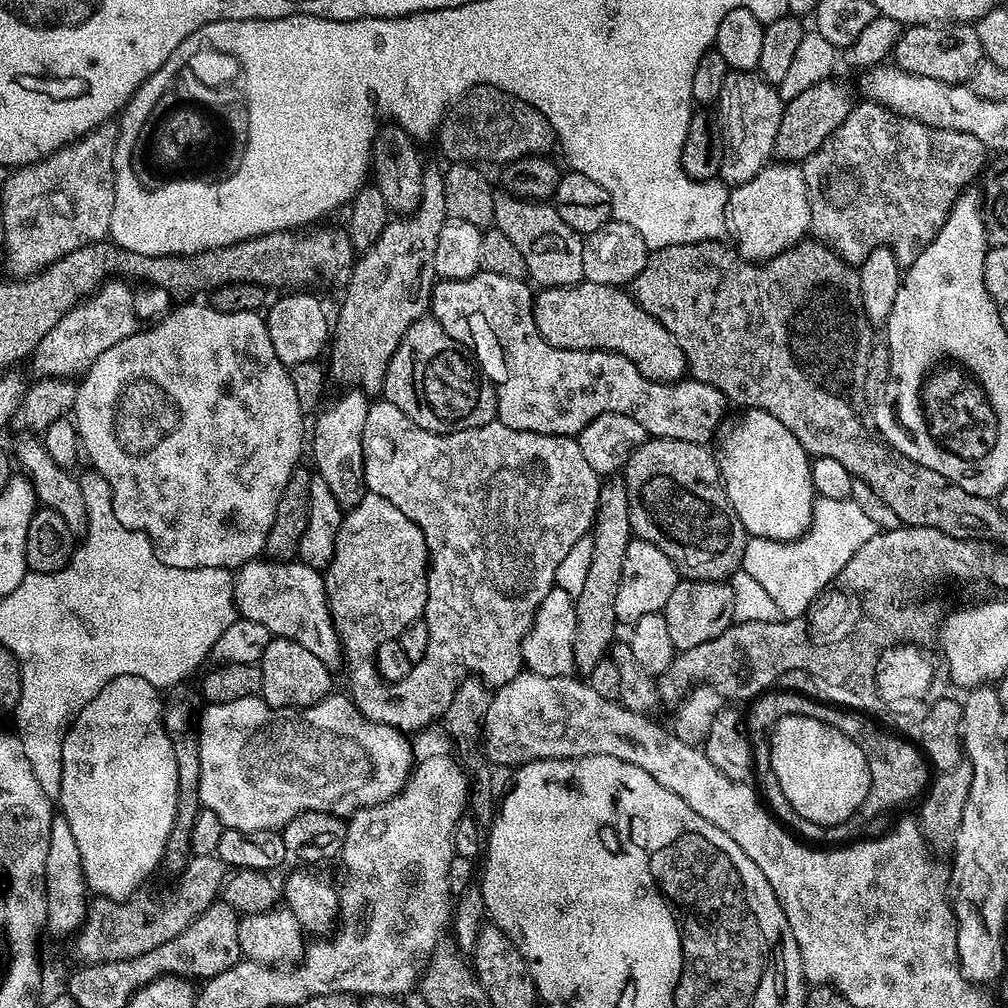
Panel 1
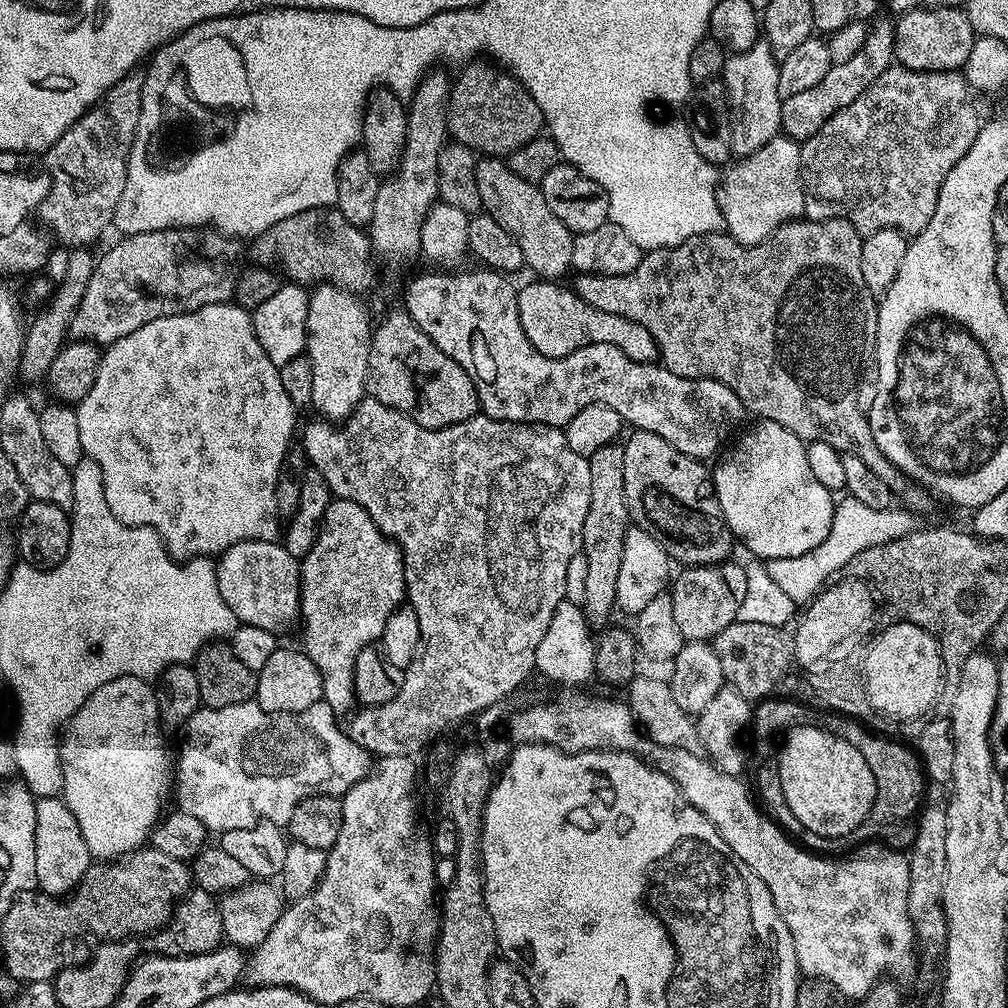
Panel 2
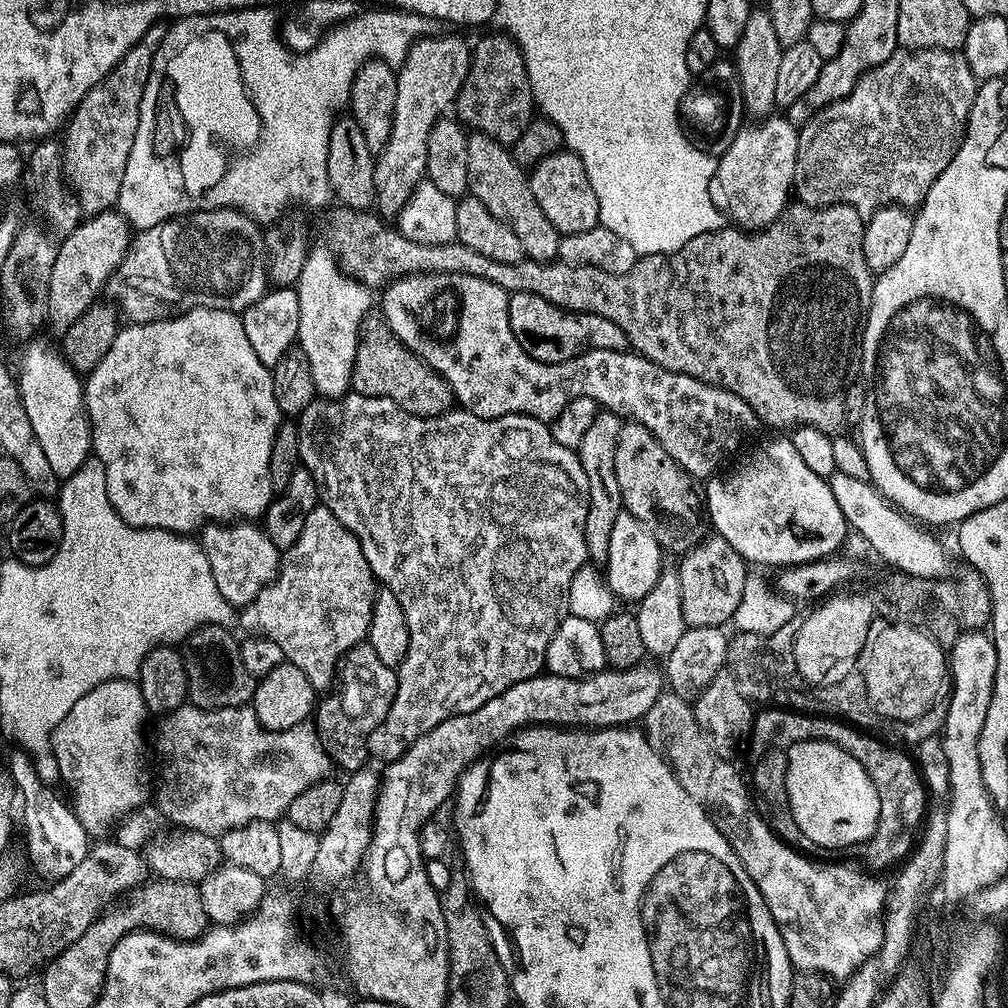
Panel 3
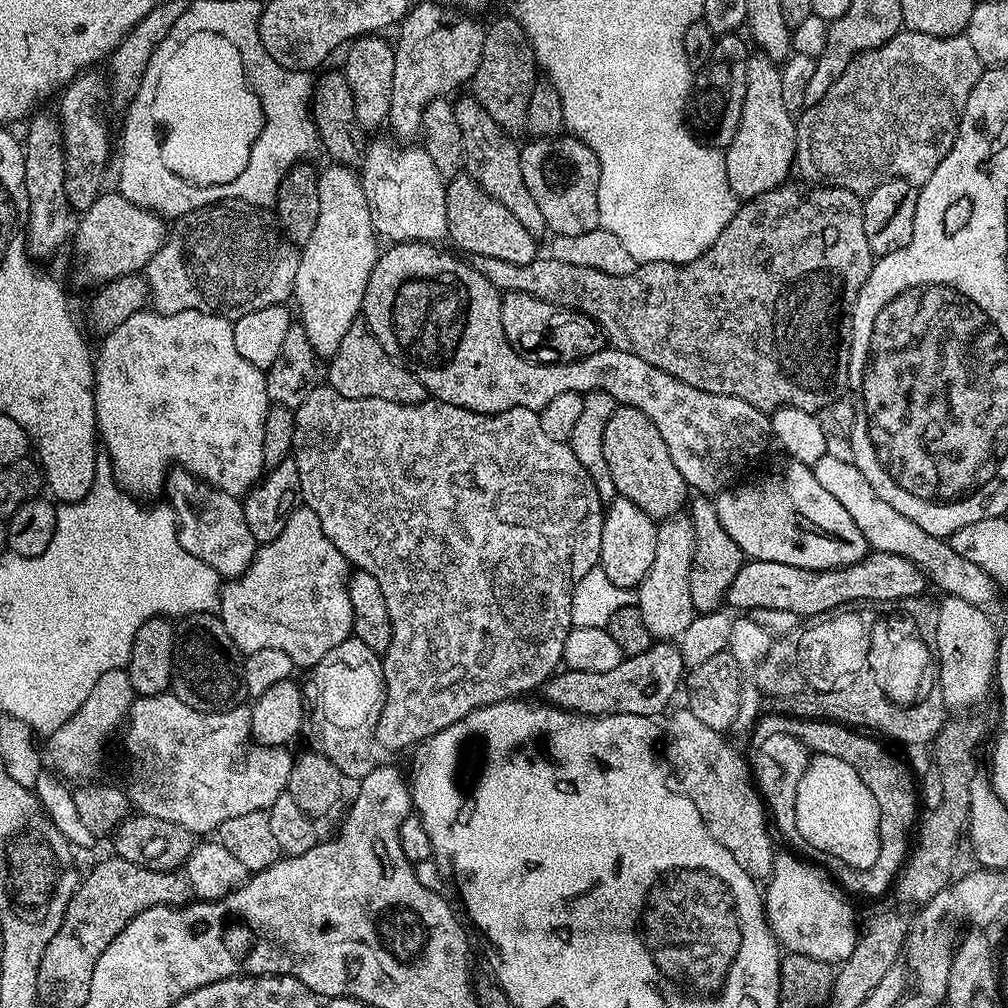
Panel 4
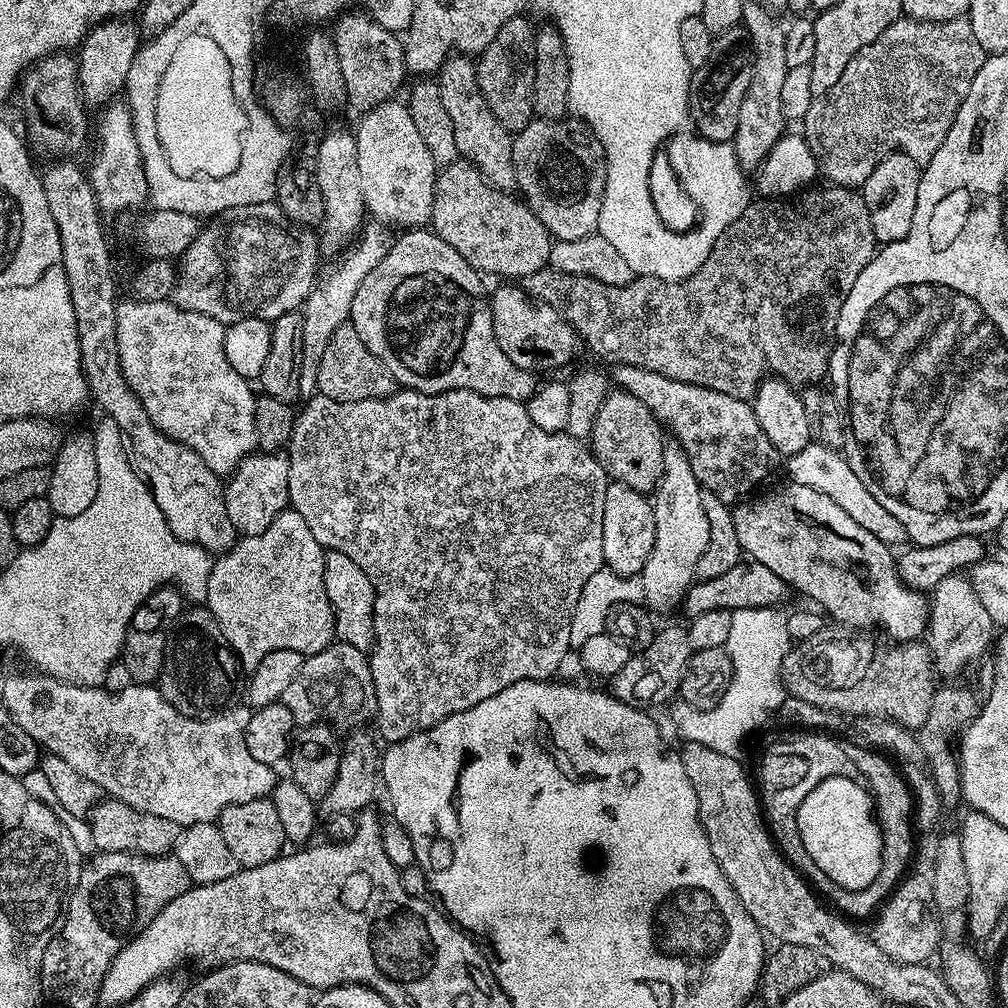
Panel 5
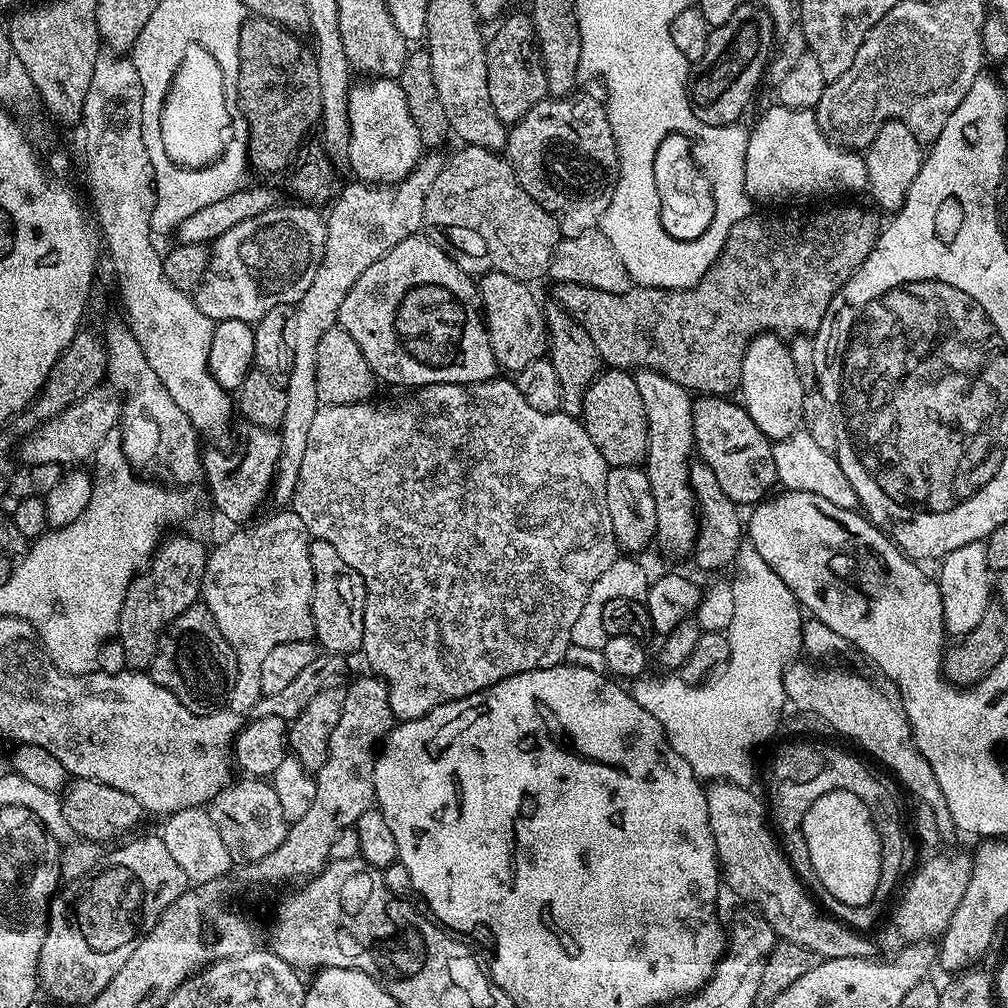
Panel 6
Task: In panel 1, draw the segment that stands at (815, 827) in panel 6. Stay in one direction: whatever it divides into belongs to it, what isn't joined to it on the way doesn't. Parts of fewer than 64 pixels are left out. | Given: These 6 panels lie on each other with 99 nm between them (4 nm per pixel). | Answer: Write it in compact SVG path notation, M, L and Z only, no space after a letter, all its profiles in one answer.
M787 716L770 729L772 745L766 760L772 765L782 794L808 822L823 828L845 824L870 794L870 766L866 754L846 734L818 716Z

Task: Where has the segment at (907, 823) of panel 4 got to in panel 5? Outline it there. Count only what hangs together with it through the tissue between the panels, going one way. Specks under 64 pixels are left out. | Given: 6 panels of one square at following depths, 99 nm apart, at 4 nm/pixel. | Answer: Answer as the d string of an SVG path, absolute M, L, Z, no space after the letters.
M851 743L847 745L848 754L853 760L857 773L863 776L864 772L865 777L863 776L863 779L874 795L874 806L878 815L878 823L881 832L884 833L882 866L878 870L878 878L874 878L872 884L888 884L888 892L891 894L895 892L896 885L905 879L906 873L909 871L909 869L907 870L908 863L912 860L914 792L910 784L904 781L903 774L895 768L897 765L883 751L873 750L868 746L863 747L859 748L858 745Z

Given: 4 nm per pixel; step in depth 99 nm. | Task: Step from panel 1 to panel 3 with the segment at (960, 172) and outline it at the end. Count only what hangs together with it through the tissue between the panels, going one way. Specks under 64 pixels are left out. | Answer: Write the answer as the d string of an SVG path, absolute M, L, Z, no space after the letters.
M921 48L897 50L886 62L874 66L846 94L844 100L826 106L799 129L798 158L794 170L794 196L811 208L831 204L854 206L862 217L879 208L899 204L915 209L926 198L930 186L950 166L950 158L959 150L974 106L978 81L966 58L959 51Z

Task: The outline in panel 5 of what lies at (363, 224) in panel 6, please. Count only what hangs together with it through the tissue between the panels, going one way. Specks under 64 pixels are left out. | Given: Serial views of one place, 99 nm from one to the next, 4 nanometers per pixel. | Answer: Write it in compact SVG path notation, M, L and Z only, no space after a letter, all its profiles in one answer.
M379 222L365 223L358 233L358 239L343 253L345 256L337 264L330 265L328 269L325 267L319 273L316 283L312 285L312 292L302 305L304 317L300 363L301 397L308 398L316 392L318 362L322 362L322 354L326 351L326 345L330 343L330 337L334 335L334 330L338 330L338 326L349 323L354 294L358 294L358 286L362 286L362 278L366 278L366 274L370 274L370 270L374 270L374 266L378 266L382 258L386 258L393 239L394 232L389 225Z

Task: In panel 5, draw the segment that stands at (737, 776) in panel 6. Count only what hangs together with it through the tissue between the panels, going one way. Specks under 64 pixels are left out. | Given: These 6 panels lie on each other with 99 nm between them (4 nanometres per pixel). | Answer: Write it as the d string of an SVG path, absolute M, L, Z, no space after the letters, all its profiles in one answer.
M738 608L730 618L730 638L726 645L728 657L732 660L732 681L722 698L712 708L695 708L683 702L671 705L672 720L676 728L689 744L710 746L718 754L739 757L740 747L751 732L756 732L764 723L775 717L776 711L786 697L786 689L781 679L783 660L790 649L790 639L786 631L748 632L749 609Z

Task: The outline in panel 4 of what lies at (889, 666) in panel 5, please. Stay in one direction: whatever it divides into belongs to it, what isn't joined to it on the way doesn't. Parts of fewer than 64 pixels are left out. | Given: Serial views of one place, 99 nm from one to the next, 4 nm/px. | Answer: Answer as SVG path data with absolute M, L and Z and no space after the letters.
M862 678L862 680L860 680L860 682L856 682L854 686L850 684L848 688L844 688L844 692L840 692L838 696L830 696L830 698L824 698L824 700L822 700L822 719L831 719L833 714L840 714L840 722L851 727L863 728L866 730L876 730L872 728L878 728L882 733L895 738L898 742L902 742L910 746L920 746L922 744L926 746L932 743L937 734L941 732L941 728L945 725L950 712L945 702L944 695L938 686L934 689L933 693L928 694L926 699L920 700L918 703L905 706L894 704L883 690L881 690L878 682L872 684L870 680L864 680L864 678Z

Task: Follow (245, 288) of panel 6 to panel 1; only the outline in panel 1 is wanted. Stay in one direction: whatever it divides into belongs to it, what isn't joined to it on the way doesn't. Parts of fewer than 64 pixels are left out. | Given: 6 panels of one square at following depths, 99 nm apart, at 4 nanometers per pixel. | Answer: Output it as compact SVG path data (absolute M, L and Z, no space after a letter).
M109 278L80 304L74 305L70 314L65 314L53 328L46 333L46 338L38 342L35 352L30 357L30 365L36 371L37 377L63 376L65 378L80 378L88 371L88 367L98 358L98 354L106 354L110 346L118 346L122 338L130 338L130 334L153 322L163 320L170 311L170 300L165 291L151 286L137 286L124 278Z

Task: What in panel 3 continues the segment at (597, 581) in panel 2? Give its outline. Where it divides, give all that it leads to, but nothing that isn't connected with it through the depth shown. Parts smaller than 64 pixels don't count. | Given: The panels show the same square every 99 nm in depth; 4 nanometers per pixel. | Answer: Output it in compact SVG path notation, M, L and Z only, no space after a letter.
M607 410L597 411L594 422L586 429L582 442L574 449L582 462L582 470L588 479L588 509L586 510L586 550L591 563L597 566L607 565L610 550L610 533L614 521L622 511L618 478L614 474L614 450L618 450L618 434L620 433L621 417Z

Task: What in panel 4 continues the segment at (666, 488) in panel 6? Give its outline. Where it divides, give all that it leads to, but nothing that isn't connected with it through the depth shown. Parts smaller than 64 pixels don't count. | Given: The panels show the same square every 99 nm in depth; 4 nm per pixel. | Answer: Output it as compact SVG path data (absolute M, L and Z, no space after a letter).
M673 514L657 523L654 562L650 562L650 570L646 570L646 578L638 589L638 607L646 622L646 630L650 630L657 641L675 641L698 615L690 598L690 566L695 549L692 521L687 515Z

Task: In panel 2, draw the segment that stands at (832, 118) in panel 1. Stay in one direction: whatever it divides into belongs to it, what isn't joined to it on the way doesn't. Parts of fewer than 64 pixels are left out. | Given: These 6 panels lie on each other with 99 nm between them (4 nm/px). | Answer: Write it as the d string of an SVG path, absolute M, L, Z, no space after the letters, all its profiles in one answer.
M876 18L871 21L866 42L862 44L862 50L854 54L847 62L833 64L830 70L826 70L826 78L810 86L810 90L802 90L802 94L790 94L782 106L782 122L780 127L783 135L797 142L809 140L838 110L850 106L858 94L862 94L874 82L874 78L882 75L887 68L894 64L894 30L895 23L890 19L880 20Z

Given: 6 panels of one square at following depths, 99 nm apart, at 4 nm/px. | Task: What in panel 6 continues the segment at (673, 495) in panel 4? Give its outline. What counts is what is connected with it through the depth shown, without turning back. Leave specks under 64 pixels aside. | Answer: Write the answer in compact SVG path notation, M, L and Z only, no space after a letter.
M608 368L586 390L582 423L590 442L598 446L598 454L606 458L609 468L621 468L627 464L640 466L648 455L648 419L642 394L638 394L636 377L623 368Z

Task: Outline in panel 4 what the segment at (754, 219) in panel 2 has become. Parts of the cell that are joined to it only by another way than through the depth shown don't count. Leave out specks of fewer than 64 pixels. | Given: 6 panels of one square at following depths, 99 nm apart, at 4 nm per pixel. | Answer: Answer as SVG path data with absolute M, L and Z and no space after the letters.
M763 54L749 55L746 66L746 98L742 102L742 118L738 122L738 130L728 148L723 149L726 162L726 178L730 182L730 190L741 201L752 200L756 196L766 194L779 188L789 179L788 171L793 171L796 158L796 120L786 106L782 106L782 74L781 65Z

